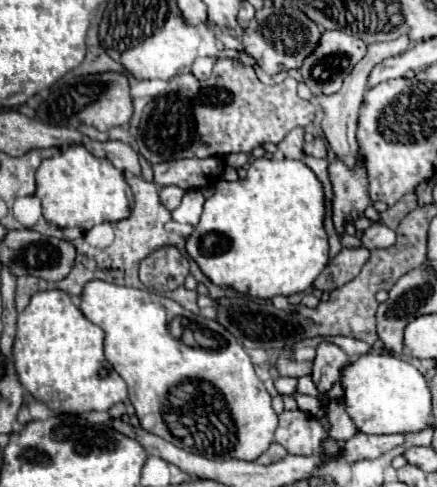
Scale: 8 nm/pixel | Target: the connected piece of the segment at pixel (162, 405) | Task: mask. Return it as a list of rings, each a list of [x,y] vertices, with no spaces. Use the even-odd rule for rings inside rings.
[[[92,281],[88,283],[88,287],[84,287],[84,295],[82,295],[82,303],[80,303],[80,311],[98,327],[104,329],[106,339],[104,339],[104,353],[106,359],[112,363],[112,367],[116,369],[116,373],[126,381],[128,391],[130,391],[130,401],[136,409],[136,415],[140,419],[142,429],[152,431],[154,435],[160,435],[162,439],[168,439],[170,443],[174,443],[176,447],[184,449],[184,451],[192,451],[196,455],[204,455],[208,459],[242,459],[242,461],[256,461],[274,441],[274,431],[278,427],[278,415],[272,409],[272,397],[268,395],[268,391],[264,389],[264,383],[258,379],[254,365],[248,357],[248,353],[244,351],[244,347],[236,341],[236,337],[232,333],[228,333],[224,327],[220,327],[216,321],[206,319],[202,323],[202,319],[198,315],[192,315],[190,311],[186,311],[182,305],[178,305],[176,301],[162,297],[158,293],[152,291],[142,291],[142,289],[134,289],[134,287],[120,287],[114,283],[104,283],[104,281]]]

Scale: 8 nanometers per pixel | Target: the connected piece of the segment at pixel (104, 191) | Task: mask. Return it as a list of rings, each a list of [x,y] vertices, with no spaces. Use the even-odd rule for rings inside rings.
[[[72,145],[60,155],[44,159],[36,171],[36,195],[42,201],[42,213],[48,223],[58,227],[92,229],[102,221],[126,219],[132,211],[132,191],[110,159],[94,157],[86,147]]]

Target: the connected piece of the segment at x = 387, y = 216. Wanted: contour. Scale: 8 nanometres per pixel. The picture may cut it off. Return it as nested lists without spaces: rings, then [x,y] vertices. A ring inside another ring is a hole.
[[[408,193],[408,195],[404,195],[404,199],[400,199],[396,205],[392,205],[392,207],[388,207],[384,213],[380,213],[382,223],[388,225],[388,227],[392,227],[392,229],[396,229],[398,223],[400,223],[410,211],[414,211],[416,207],[418,207],[418,205],[416,205],[416,195],[414,195],[414,193]]]

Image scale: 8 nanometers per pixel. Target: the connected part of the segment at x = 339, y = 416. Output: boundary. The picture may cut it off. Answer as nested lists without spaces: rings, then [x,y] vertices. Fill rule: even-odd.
[[[330,401],[330,403],[328,403],[328,423],[330,423],[330,437],[332,437],[334,441],[350,439],[350,437],[356,435],[356,431],[358,431],[358,429],[354,427],[352,419],[348,419],[342,401]]]

